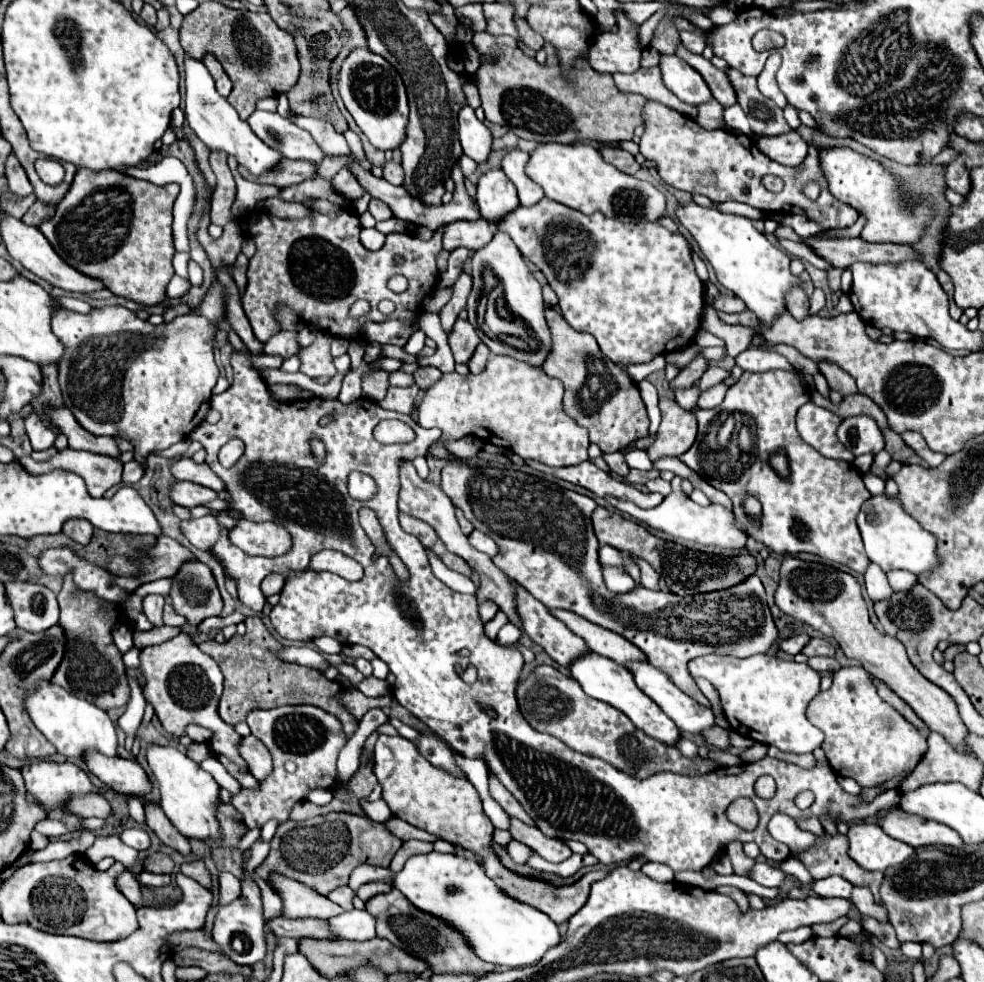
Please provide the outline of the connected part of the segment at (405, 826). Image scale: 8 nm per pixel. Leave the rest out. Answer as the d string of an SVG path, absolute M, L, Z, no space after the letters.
M393 816L386 823L386 827L390 829L390 833L394 833L396 837L400 837L402 841L406 841L406 839L422 839L422 841L430 841L430 843L438 841L436 835L430 835L424 829L418 829L418 827L410 825L410 823L406 823L406 821L402 821L402 819L398 819L396 816Z

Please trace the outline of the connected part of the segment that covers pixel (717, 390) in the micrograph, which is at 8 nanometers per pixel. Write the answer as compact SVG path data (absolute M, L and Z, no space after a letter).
M718 383L718 385L714 385L714 387L706 389L706 391L702 391L700 397L698 397L698 407L702 407L702 409L718 407L718 405L722 403L726 391L728 391L728 387L726 387L724 383Z

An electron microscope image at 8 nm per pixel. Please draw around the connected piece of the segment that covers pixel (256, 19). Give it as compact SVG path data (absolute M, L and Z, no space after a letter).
M218 1L200 3L192 15L184 15L180 27L180 43L184 51L194 59L214 55L222 63L234 85L232 93L228 95L228 103L238 111L242 121L254 113L258 99L282 95L290 91L298 81L300 63L294 37L280 29L268 13L230 9Z

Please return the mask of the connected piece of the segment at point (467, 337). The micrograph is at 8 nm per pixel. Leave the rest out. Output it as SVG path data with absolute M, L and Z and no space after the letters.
M458 319L452 327L452 331L448 333L448 341L450 341L456 363L468 363L468 357L472 357L480 337L476 335L474 327L468 321Z

